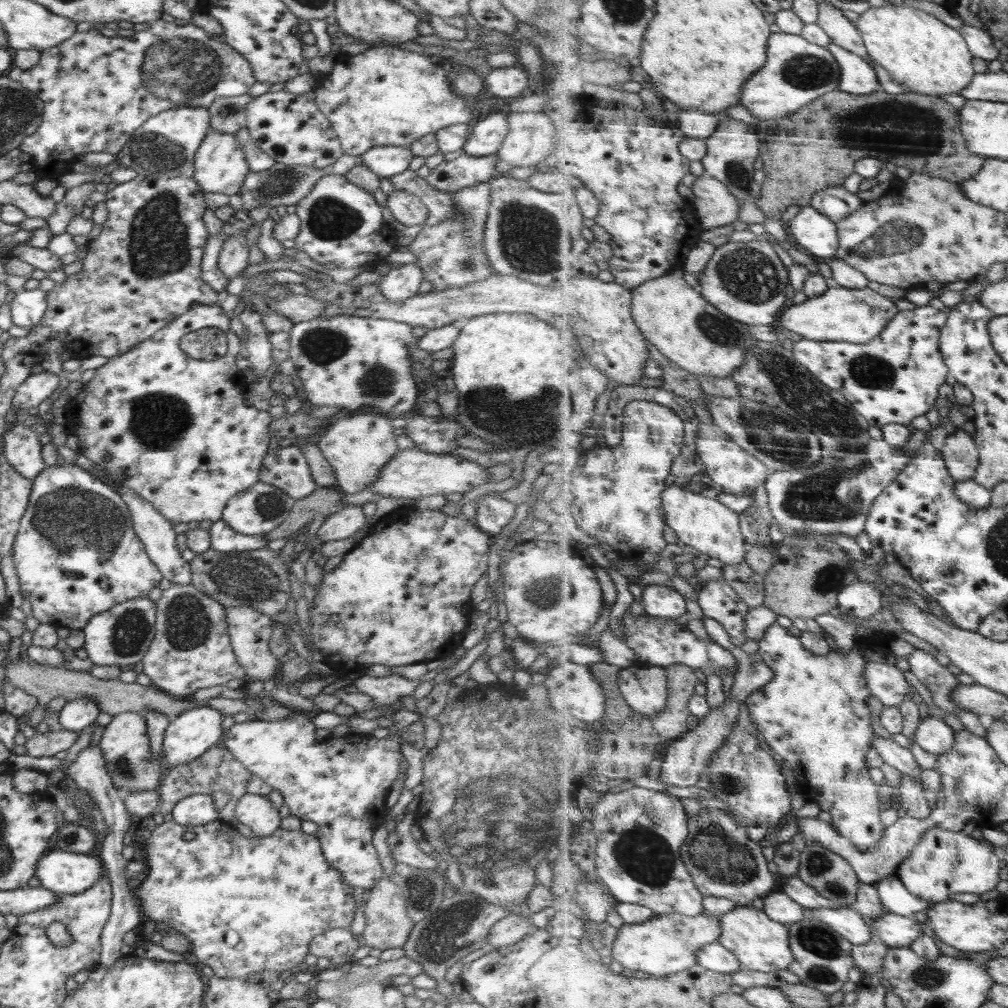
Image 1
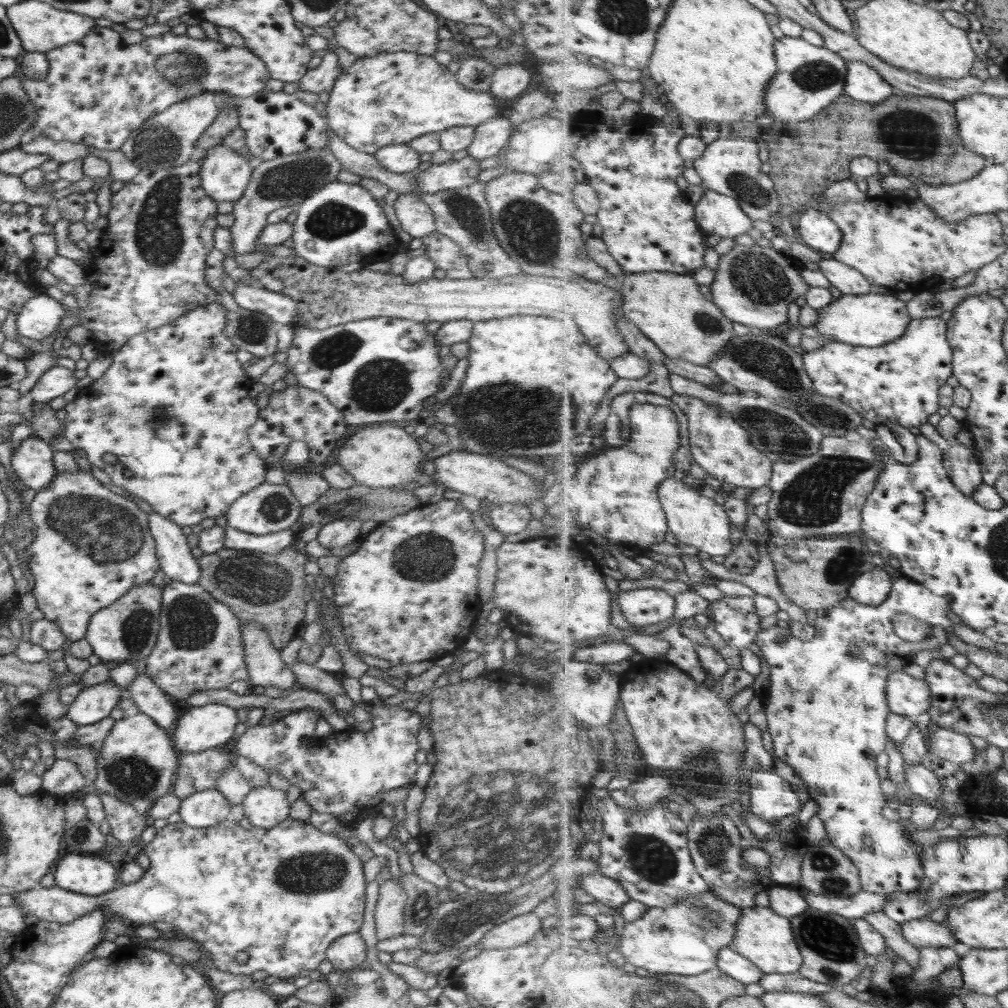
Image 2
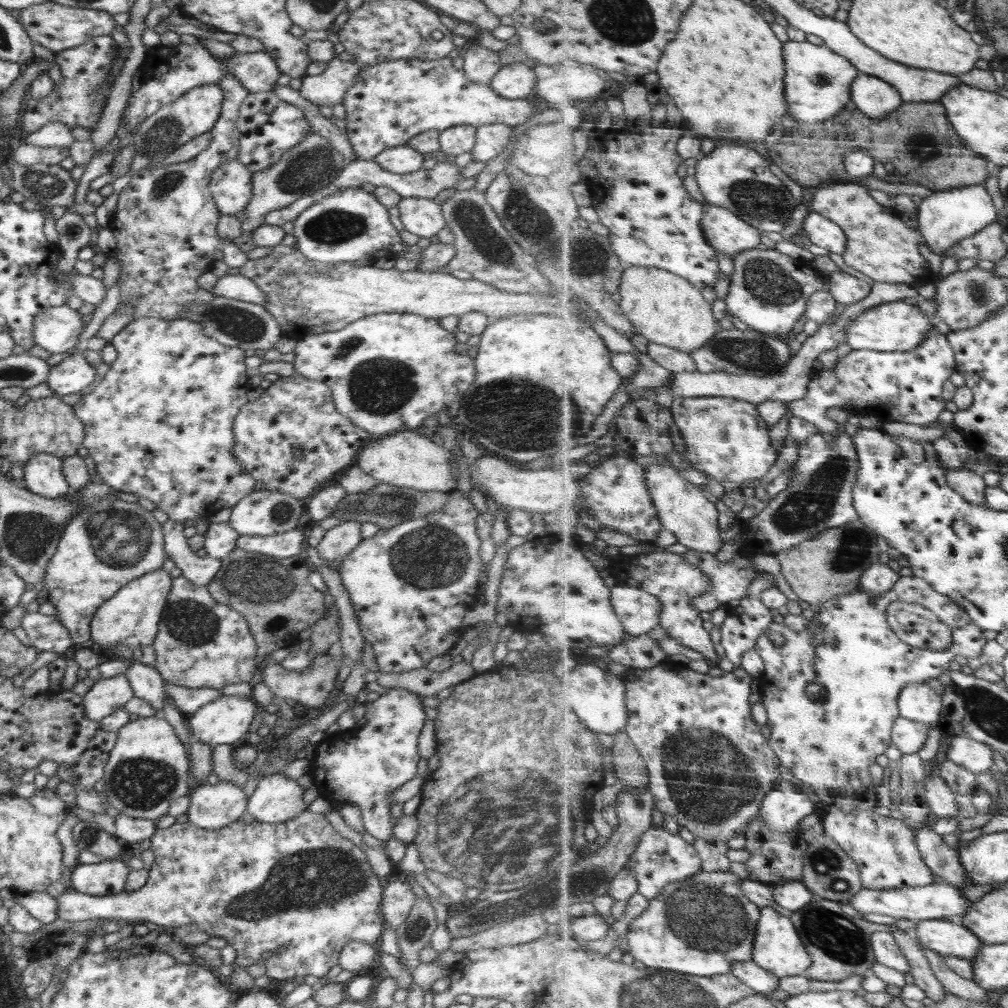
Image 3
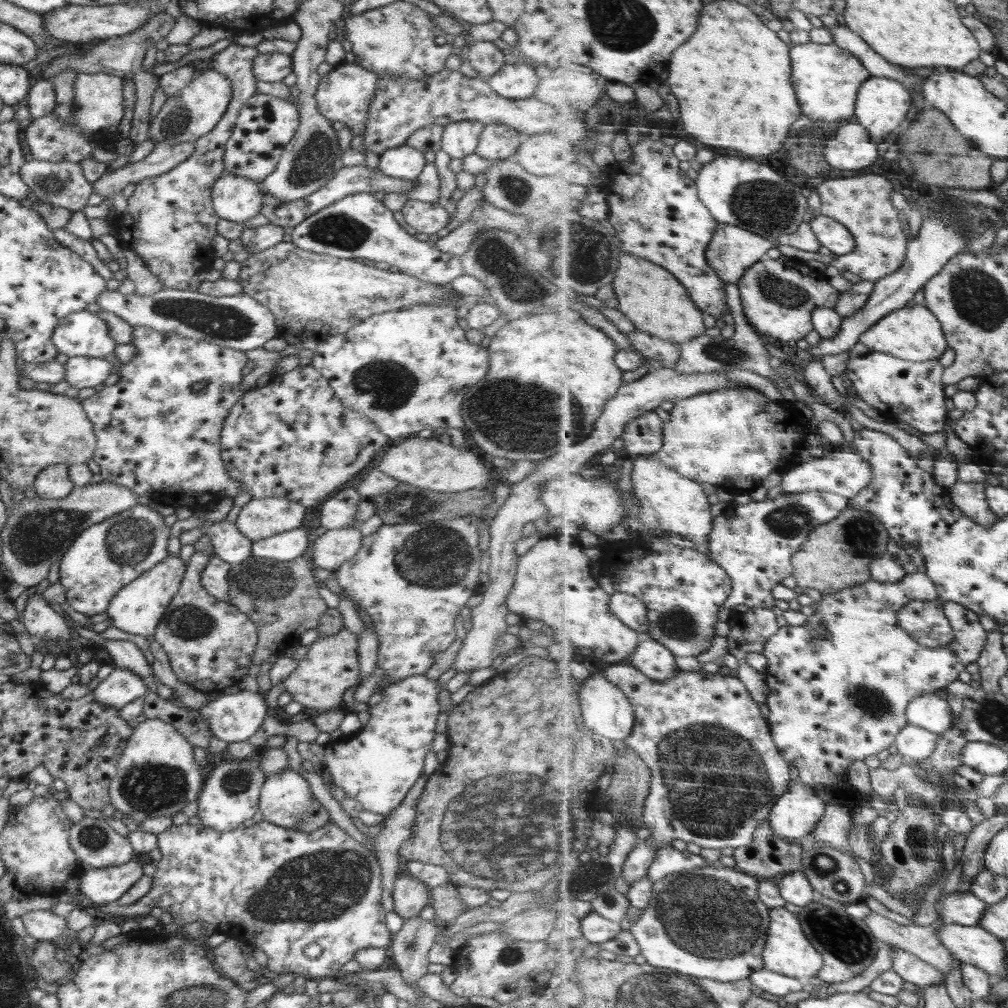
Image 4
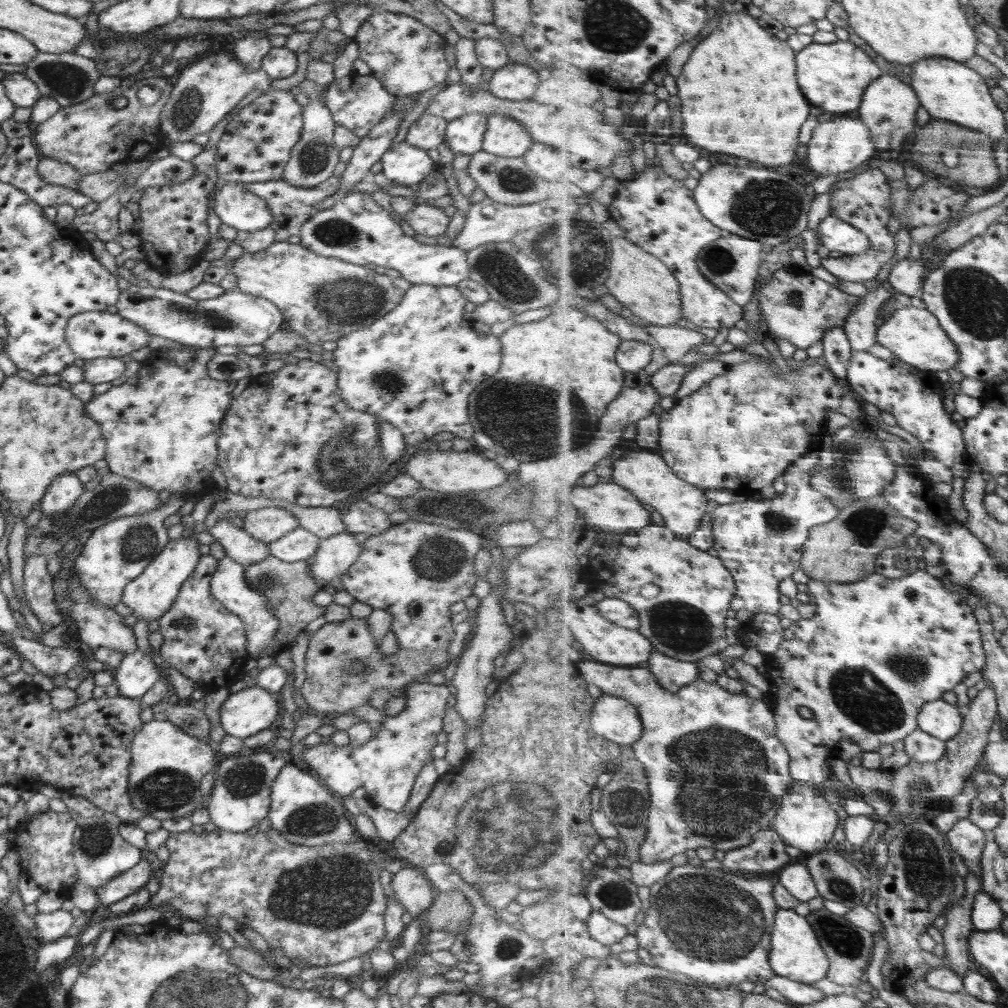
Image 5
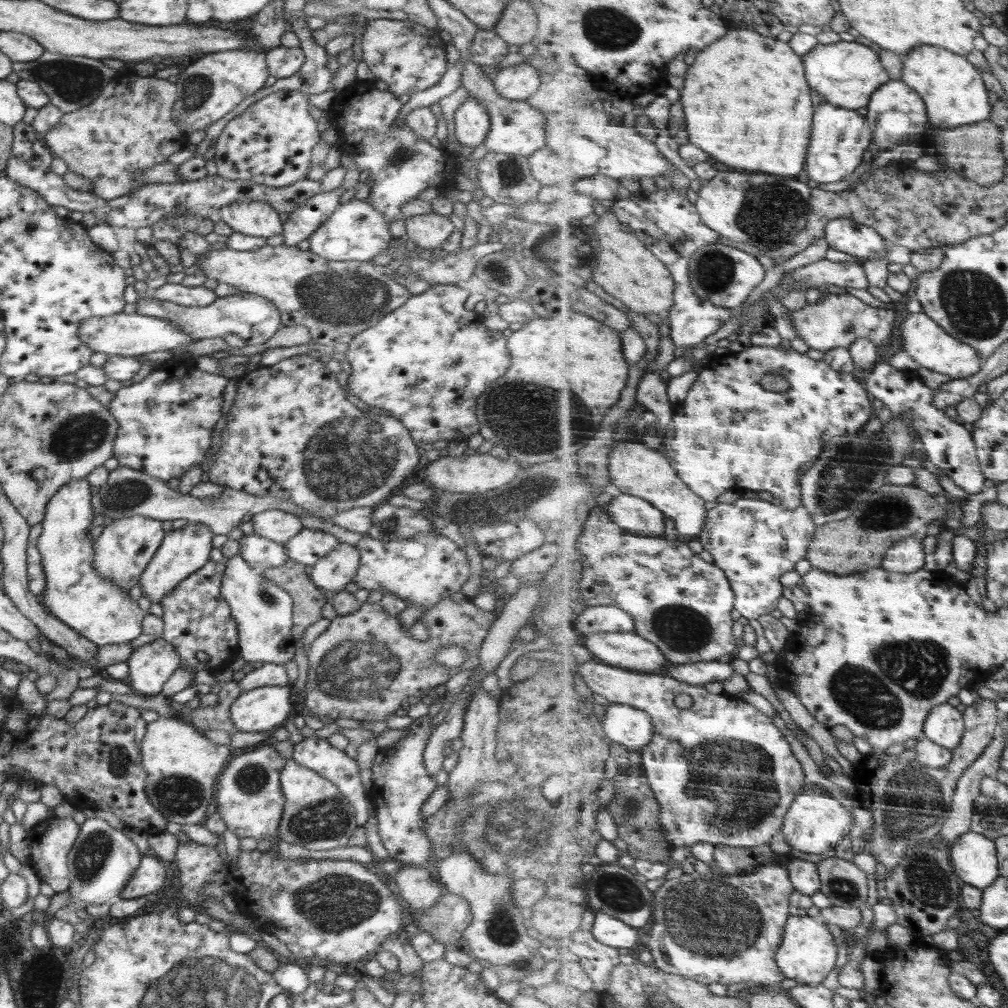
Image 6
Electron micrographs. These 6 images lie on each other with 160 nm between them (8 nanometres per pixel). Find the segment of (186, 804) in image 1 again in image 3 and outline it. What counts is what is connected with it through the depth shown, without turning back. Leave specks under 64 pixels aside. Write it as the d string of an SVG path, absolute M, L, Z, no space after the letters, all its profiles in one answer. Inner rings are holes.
M211 779L207 784L194 786L188 808L188 821L206 830L218 830L246 814L249 798L240 783Z

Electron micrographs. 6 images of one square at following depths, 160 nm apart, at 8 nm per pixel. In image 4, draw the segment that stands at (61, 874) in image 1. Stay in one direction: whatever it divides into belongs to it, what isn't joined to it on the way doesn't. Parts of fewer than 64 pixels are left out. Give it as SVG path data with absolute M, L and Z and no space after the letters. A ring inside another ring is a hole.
M134 860L112 868L81 870L79 874L82 900L96 905L116 902L144 876L142 865Z

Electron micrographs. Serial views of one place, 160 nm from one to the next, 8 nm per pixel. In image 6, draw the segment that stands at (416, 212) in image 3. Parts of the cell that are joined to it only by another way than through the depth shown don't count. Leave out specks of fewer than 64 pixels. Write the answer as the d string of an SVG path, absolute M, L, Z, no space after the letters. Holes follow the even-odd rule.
M434 211L405 219L410 246L416 251L435 249L440 246L455 229L447 216Z

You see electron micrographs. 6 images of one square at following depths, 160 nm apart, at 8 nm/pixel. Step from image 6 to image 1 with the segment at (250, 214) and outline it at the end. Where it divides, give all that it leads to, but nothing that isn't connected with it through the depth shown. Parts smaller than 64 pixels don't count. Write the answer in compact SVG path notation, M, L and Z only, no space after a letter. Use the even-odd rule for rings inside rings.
M210 129L200 143L194 159L192 179L200 185L204 192L218 192L231 195L238 193L249 169L245 154L235 135Z

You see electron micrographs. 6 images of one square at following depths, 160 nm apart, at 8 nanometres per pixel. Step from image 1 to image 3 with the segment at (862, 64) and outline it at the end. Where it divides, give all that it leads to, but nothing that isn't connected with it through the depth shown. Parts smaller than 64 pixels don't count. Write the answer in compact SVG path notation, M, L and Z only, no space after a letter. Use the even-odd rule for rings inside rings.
M862 73L853 84L853 105L875 119L884 119L904 103L901 89L882 77Z

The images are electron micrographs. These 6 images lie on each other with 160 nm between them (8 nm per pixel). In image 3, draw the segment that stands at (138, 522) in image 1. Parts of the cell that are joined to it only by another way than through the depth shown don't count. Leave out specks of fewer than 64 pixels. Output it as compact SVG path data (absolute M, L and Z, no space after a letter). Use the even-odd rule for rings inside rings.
M168 519L161 525L167 558L174 561L175 566L182 570L181 575L190 582L198 586L207 586L219 569L220 559L208 556L198 557L186 542L184 523Z

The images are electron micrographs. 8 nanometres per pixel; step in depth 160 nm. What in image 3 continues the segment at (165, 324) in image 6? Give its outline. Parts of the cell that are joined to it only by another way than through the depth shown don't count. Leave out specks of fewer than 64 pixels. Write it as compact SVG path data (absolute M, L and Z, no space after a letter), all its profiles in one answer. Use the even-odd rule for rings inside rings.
M68 305L46 308L34 320L34 343L52 355L84 350L79 343L79 336L88 326L83 317Z

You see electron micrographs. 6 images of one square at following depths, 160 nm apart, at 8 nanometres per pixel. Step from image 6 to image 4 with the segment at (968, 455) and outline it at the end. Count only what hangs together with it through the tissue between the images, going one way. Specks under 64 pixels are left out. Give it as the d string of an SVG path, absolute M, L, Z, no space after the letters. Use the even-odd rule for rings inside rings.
M873 350L851 358L847 366L860 397L879 409L887 421L904 421L926 434L946 430L946 421L949 420L946 406L949 398L946 396L947 385L943 381L946 370L940 360L914 362Z

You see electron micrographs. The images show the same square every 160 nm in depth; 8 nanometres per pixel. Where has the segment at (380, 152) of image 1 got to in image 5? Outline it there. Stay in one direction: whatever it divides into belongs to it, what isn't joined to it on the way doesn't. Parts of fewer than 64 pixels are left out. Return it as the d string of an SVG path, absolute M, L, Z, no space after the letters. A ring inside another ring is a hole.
M406 141L393 143L382 155L381 162L381 172L388 180L408 186L420 184L430 171L439 169L426 150L416 148Z

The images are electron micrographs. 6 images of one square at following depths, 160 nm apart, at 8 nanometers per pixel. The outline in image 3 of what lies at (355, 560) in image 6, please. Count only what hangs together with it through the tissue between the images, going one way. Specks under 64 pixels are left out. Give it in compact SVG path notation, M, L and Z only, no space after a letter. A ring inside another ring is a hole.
M344 521L333 528L326 530L322 540L316 547L319 555L327 563L332 563L336 558L343 558L361 543L361 523Z

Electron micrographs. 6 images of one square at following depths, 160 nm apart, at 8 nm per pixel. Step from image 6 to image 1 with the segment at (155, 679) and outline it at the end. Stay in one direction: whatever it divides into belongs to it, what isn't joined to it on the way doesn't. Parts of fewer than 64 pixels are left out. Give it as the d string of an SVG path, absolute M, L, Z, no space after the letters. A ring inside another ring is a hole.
M90 698L67 701L62 710L58 712L59 723L62 729L79 732L96 722L100 712L98 704Z

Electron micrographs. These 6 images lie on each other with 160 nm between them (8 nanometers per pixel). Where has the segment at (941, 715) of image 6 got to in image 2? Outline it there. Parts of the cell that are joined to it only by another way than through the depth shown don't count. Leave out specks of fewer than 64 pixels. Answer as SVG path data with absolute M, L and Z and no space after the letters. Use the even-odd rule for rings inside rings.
M896 671L890 675L888 689L889 705L896 714L915 718L933 708L933 689L924 679Z

